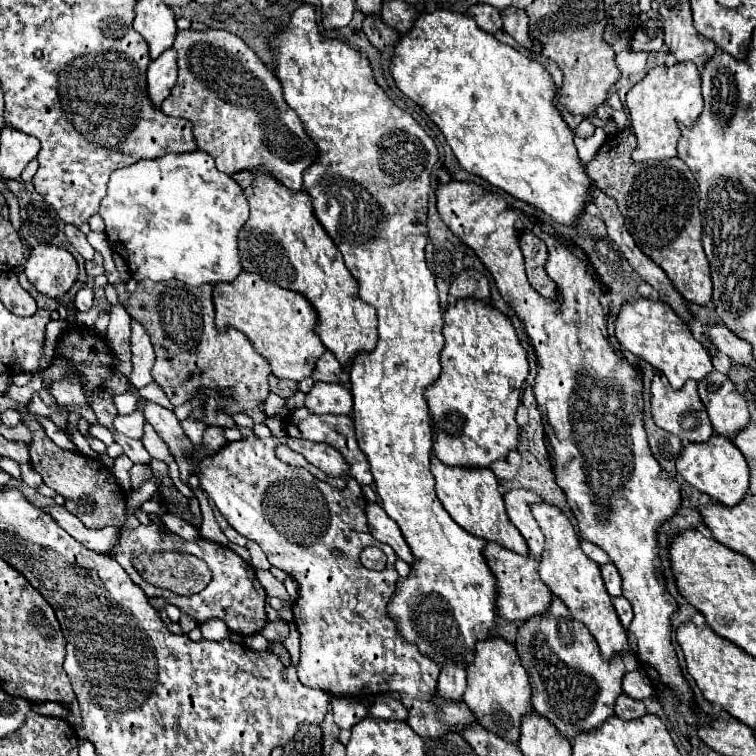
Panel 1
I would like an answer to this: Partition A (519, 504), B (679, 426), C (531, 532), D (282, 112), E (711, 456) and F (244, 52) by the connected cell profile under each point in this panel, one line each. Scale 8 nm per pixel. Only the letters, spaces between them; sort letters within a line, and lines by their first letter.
A C
B
D F
E

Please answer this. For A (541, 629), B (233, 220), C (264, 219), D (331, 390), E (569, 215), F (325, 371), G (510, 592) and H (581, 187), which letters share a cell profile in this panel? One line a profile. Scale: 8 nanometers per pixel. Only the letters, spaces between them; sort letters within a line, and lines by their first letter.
A
B
C
D
E H
F
G

